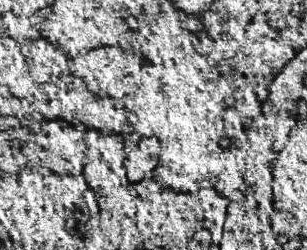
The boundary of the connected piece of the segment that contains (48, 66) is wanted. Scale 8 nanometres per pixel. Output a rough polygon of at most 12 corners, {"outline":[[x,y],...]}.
{"outline":[[44,39],[28,45],[38,85],[56,83],[68,55]]}

